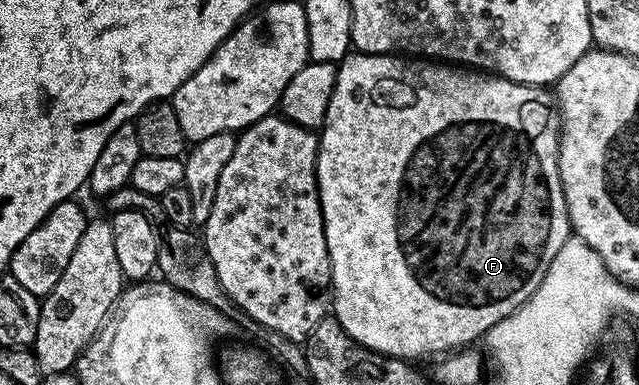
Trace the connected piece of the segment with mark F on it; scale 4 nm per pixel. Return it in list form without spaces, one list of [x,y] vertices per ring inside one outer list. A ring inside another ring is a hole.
[[[348,53],[342,62],[338,63],[335,72],[335,83],[329,100],[327,115],[318,135],[319,155],[315,161],[315,175],[319,186],[319,199],[321,200],[321,212],[325,224],[325,244],[329,248],[329,260],[331,261],[331,296],[333,299],[333,317],[339,321],[341,328],[357,344],[371,350],[375,354],[384,354],[387,358],[401,358],[404,360],[416,360],[415,358],[431,358],[434,354],[447,356],[452,352],[458,352],[475,344],[482,339],[505,316],[512,314],[520,304],[541,284],[549,264],[553,264],[553,256],[565,244],[567,238],[572,237],[573,231],[569,212],[565,204],[565,192],[561,188],[561,176],[559,175],[559,128],[561,122],[557,117],[557,103],[550,89],[541,86],[526,86],[520,82],[510,82],[508,78],[500,78],[490,72],[480,72],[474,68],[464,68],[459,64],[444,64],[439,60],[420,60],[415,56],[400,56],[398,54],[361,54]]]

